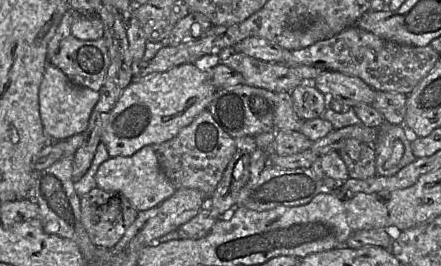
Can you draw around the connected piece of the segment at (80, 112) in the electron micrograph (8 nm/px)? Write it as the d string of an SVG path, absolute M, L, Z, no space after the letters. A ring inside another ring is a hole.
M48 64L39 88L39 111L45 134L53 140L82 134L88 127L99 96L98 91L73 84L59 68Z

